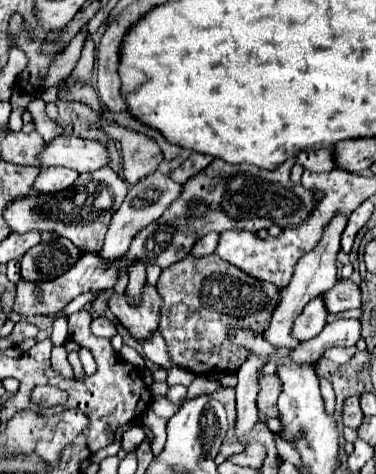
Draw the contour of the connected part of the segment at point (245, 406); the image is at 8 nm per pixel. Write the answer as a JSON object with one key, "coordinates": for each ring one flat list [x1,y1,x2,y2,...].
{"coordinates":[[251,353,247,361,237,371,239,383,235,387,237,391,237,425,235,433,237,437,243,437,245,433,251,433,253,425,257,423,257,393,259,393,259,373,265,367,269,359]]}

